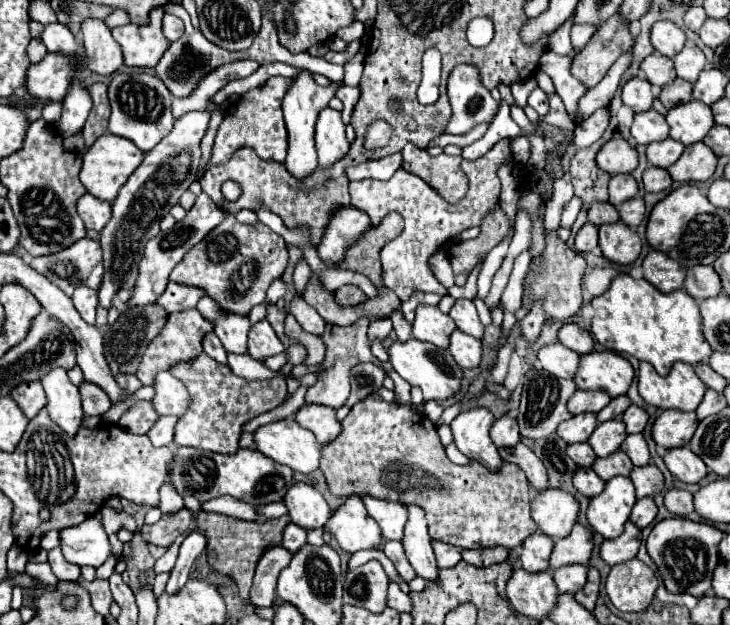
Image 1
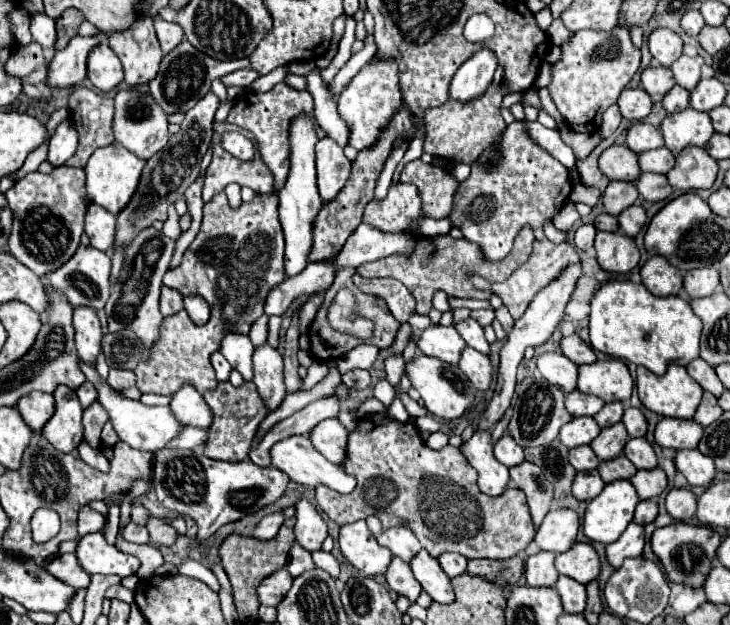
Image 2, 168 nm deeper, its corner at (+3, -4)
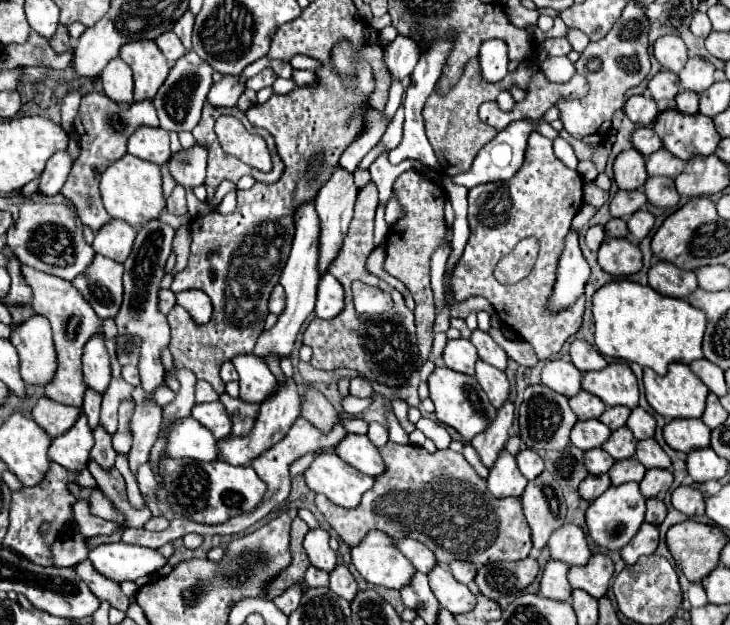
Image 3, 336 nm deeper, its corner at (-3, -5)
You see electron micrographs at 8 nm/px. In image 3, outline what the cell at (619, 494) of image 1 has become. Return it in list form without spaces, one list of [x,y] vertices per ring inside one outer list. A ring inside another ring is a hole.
[[[626,482],[622,486],[610,486],[586,510],[588,534],[598,546],[606,550],[612,550],[612,552],[622,550],[632,540],[632,536],[638,532],[640,524],[644,522],[644,512],[646,512],[646,498],[640,494],[640,488],[636,482]]]

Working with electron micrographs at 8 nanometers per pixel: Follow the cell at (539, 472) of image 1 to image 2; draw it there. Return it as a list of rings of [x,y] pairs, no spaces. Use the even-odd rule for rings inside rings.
[[[528,461],[520,463],[518,467],[510,467],[510,477],[514,485],[526,493],[534,527],[540,527],[544,515],[552,507],[552,483],[546,481],[540,467]]]

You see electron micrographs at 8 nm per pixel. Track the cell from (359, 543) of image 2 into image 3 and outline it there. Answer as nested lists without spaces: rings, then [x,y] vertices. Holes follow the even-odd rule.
[[[370,532],[356,548],[352,548],[352,564],[360,576],[376,586],[402,590],[412,582],[416,568],[392,544],[384,532]]]

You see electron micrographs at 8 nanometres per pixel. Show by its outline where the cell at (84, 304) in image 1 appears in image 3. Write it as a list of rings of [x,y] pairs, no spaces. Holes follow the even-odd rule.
[[[94,336],[84,346],[84,384],[104,396],[110,384],[110,356],[104,348],[104,336]]]

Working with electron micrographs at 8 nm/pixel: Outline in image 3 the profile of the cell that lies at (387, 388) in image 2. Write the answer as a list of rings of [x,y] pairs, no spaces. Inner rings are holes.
[[[388,412],[386,416],[388,416],[388,424],[390,424],[390,442],[394,442],[394,444],[410,444],[408,434],[406,434],[406,432],[402,430],[402,426],[398,424],[394,412]]]

